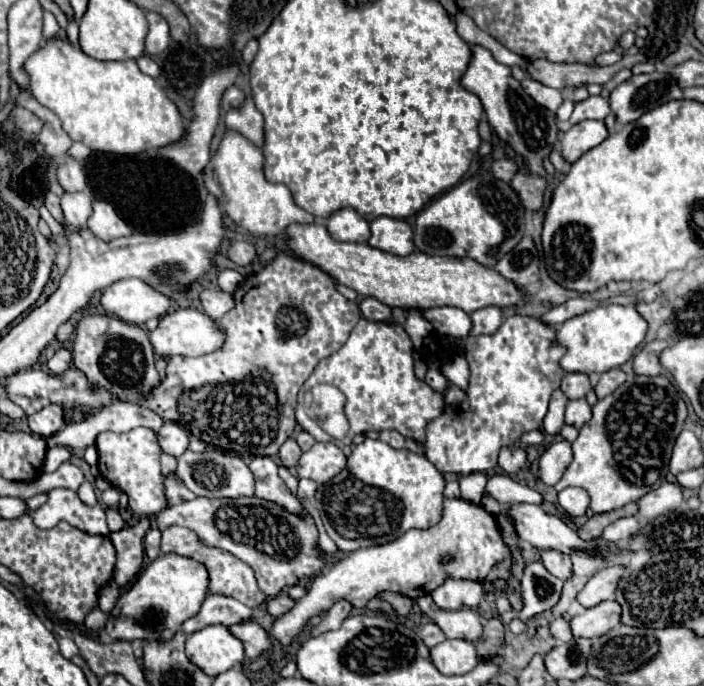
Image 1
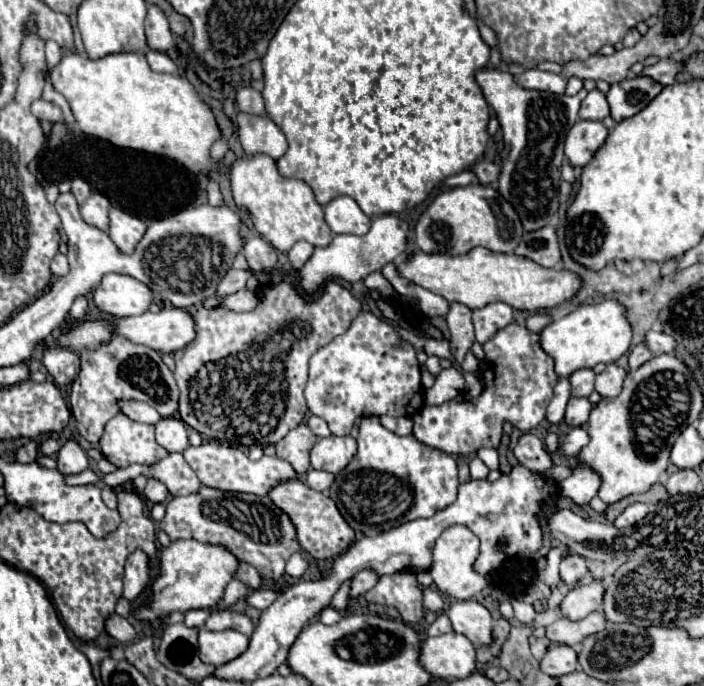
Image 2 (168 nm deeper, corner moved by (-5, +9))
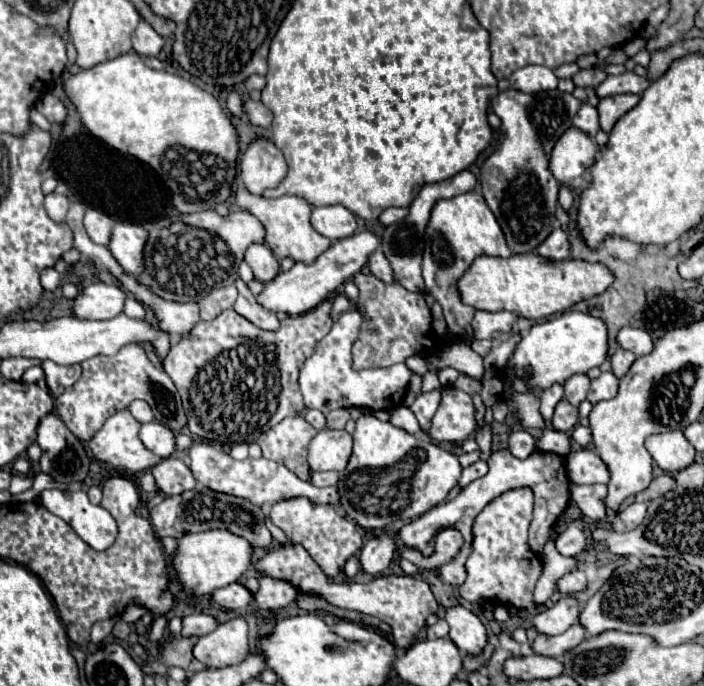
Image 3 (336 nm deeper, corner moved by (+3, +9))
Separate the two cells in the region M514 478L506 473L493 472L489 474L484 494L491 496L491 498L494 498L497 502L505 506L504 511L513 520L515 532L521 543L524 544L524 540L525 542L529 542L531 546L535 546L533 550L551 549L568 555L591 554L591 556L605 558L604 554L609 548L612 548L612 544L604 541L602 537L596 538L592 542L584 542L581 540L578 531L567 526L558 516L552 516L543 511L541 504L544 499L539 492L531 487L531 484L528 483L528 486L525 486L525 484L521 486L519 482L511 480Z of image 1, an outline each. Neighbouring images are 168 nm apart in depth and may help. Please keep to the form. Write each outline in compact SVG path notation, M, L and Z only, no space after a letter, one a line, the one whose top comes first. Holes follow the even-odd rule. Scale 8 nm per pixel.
M491 473L488 477L487 485L485 486L484 494L491 496L497 502L504 506L510 503L531 503L541 505L544 500L541 494L531 487L521 486L519 482L515 482L515 477L506 473Z
M510 503L504 507L504 511L511 520L513 520L513 526L515 526L515 532L520 542L524 544L529 542L531 546L535 546L533 550L538 549L551 549L558 550L565 554L591 554L591 556L598 556L605 558L605 552L612 548L612 544L608 541L604 541L602 537L596 538L592 542L584 542L579 538L578 531L573 530L570 526L567 526L563 520L558 516L552 516L544 512L541 505L531 503Z

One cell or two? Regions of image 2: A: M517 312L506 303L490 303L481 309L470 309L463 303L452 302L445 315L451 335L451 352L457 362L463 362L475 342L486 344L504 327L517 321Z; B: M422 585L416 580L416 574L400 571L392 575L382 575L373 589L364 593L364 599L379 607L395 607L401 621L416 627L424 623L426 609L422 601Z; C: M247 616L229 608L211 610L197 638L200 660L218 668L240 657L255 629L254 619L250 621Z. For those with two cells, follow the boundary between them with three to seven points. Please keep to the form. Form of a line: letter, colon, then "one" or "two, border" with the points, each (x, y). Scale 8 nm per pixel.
A: two, border (473, 310), (471, 320), (474, 327), (475, 341)
B: one
C: two, border (202, 628), (208, 630), (238, 630), (249, 638)

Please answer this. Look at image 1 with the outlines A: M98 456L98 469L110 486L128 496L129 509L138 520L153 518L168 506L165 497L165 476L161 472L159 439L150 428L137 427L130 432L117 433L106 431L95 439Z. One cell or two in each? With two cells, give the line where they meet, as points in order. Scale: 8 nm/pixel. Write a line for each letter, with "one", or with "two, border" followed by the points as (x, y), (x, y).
A: one

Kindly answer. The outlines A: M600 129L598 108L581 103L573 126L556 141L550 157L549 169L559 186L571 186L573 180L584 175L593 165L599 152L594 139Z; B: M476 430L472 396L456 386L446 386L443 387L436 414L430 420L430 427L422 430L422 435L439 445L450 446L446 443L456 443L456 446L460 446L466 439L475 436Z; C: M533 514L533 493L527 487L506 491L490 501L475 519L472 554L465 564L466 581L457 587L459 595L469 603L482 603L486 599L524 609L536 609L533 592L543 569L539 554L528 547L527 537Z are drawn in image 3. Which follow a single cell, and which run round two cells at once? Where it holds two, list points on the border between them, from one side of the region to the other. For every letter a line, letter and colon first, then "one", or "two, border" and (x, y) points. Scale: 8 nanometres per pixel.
A: two, border (573, 126), (576, 126), (593, 138)
B: one
C: one

